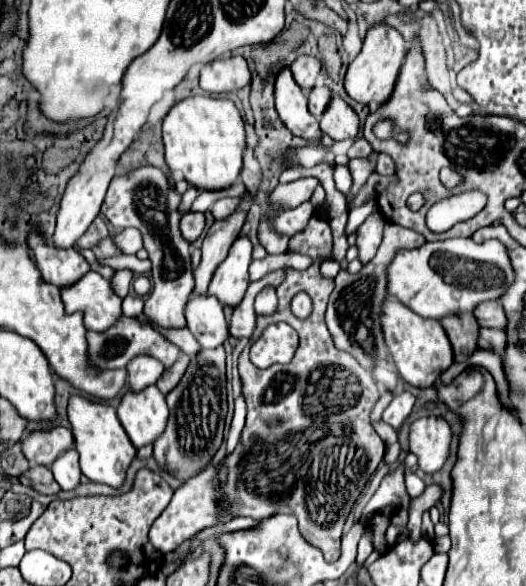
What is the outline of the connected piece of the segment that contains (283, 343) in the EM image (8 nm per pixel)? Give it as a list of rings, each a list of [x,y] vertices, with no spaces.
[[[288,323],[268,325],[250,349],[250,361],[266,369],[274,363],[288,363],[298,347],[298,335]]]

